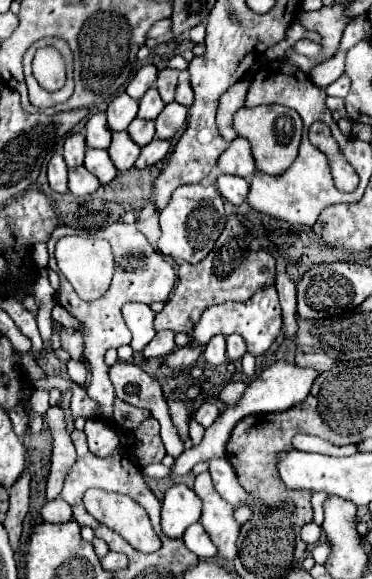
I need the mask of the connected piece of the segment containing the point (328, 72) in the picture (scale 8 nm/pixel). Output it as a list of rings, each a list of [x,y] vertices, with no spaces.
[[[337,52],[335,58],[323,62],[319,68],[315,68],[315,72],[311,74],[311,82],[315,82],[317,86],[329,86],[333,80],[337,80],[343,70],[345,70],[345,54],[347,52]]]

